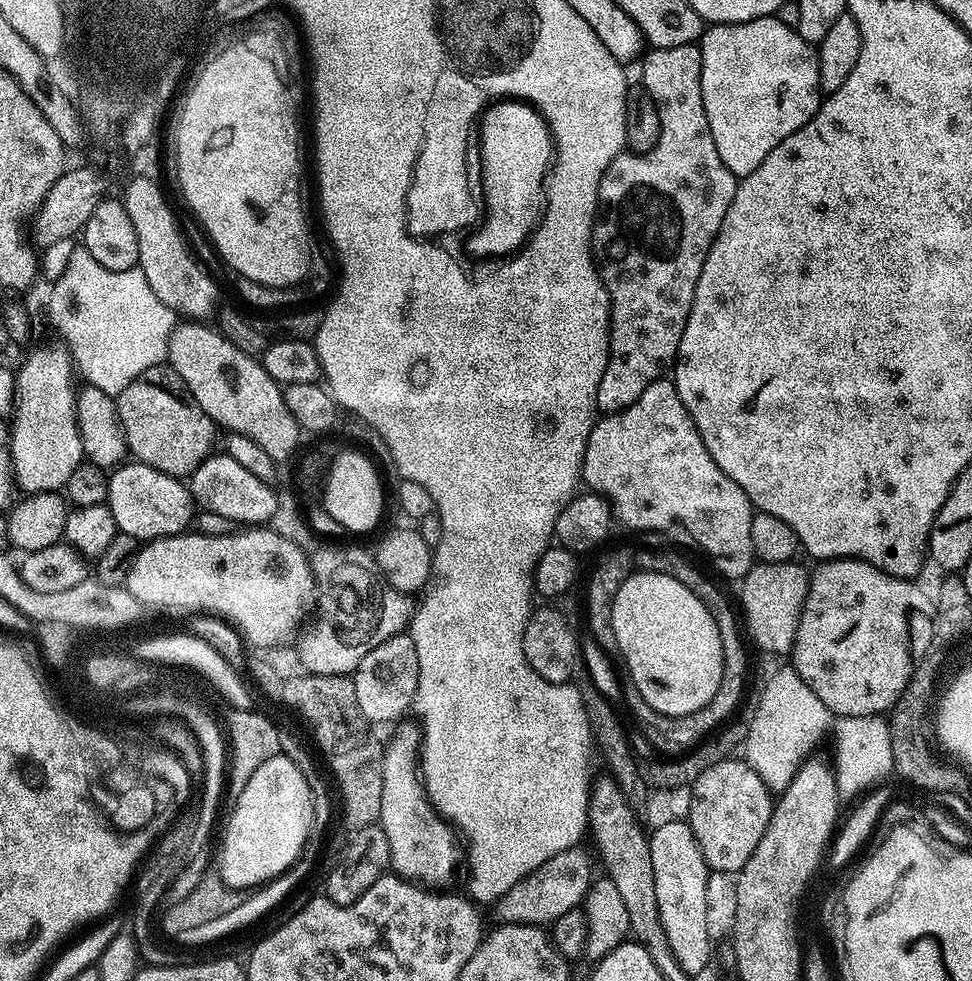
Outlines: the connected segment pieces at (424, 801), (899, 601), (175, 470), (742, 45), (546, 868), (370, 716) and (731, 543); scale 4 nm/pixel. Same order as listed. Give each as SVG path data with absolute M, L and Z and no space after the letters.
M397 723L396 733L386 740L382 766L382 810L378 823L390 846L391 871L400 879L425 889L444 890L460 864L462 844L456 841L452 833L453 825L429 799L422 779L421 725L404 723Z
M825 560L808 577L808 593L800 611L792 648L796 651L798 674L818 694L833 717L878 716L891 710L907 688L914 669L909 644L908 617L913 610L931 613L933 601L922 594L919 583L886 574L865 560Z
M167 363L150 366L141 379L136 380L122 394L115 397L116 413L120 416L120 426L124 430L124 440L128 443L128 452L139 463L154 466L154 470L162 470L162 474L170 474L177 478L191 477L192 471L204 460L213 455L216 444L218 425L193 402L191 394L185 388L182 378Z
M775 15L741 24L705 27L698 47L702 54L702 106L706 106L706 122L710 122L710 134L714 134L718 158L722 158L724 165L738 178L749 176L762 166L762 158L766 158L782 138L794 134L794 130L812 117L814 109L821 103L817 49L807 44L795 28L777 20Z
M577 846L562 850L562 854L554 854L554 858L542 862L538 870L510 886L510 890L495 901L497 921L500 924L550 926L571 908L580 908L594 879L592 868L588 865L588 856L582 849Z
M401 634L386 638L382 646L374 646L362 662L358 662L356 671L351 673L354 682L354 694L358 694L360 714L365 721L401 719L404 711L413 707L418 690L418 650L414 650L411 635Z
M671 379L655 380L638 402L597 419L586 442L582 480L607 499L615 519L626 527L668 528L677 520L716 559L722 575L736 582L751 570L752 503L710 458Z

